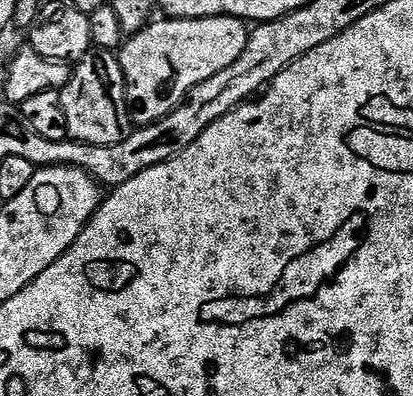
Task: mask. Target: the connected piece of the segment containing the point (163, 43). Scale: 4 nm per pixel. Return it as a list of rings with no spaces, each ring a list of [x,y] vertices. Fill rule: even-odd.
[[[240,17],[160,19],[132,34],[119,49],[125,95],[132,112],[145,119],[166,117],[199,83],[226,69],[243,55],[250,30]]]

